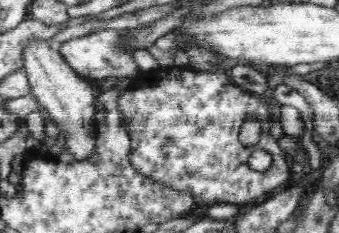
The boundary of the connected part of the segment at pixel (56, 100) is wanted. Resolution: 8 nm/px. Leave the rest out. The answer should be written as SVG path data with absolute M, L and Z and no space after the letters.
M34 39L26 45L22 60L32 89L31 96L38 101L43 112L48 113L66 138L65 147L75 161L87 161L97 151L97 132L94 125L96 101L92 87L76 73L61 53L52 50L46 39Z

